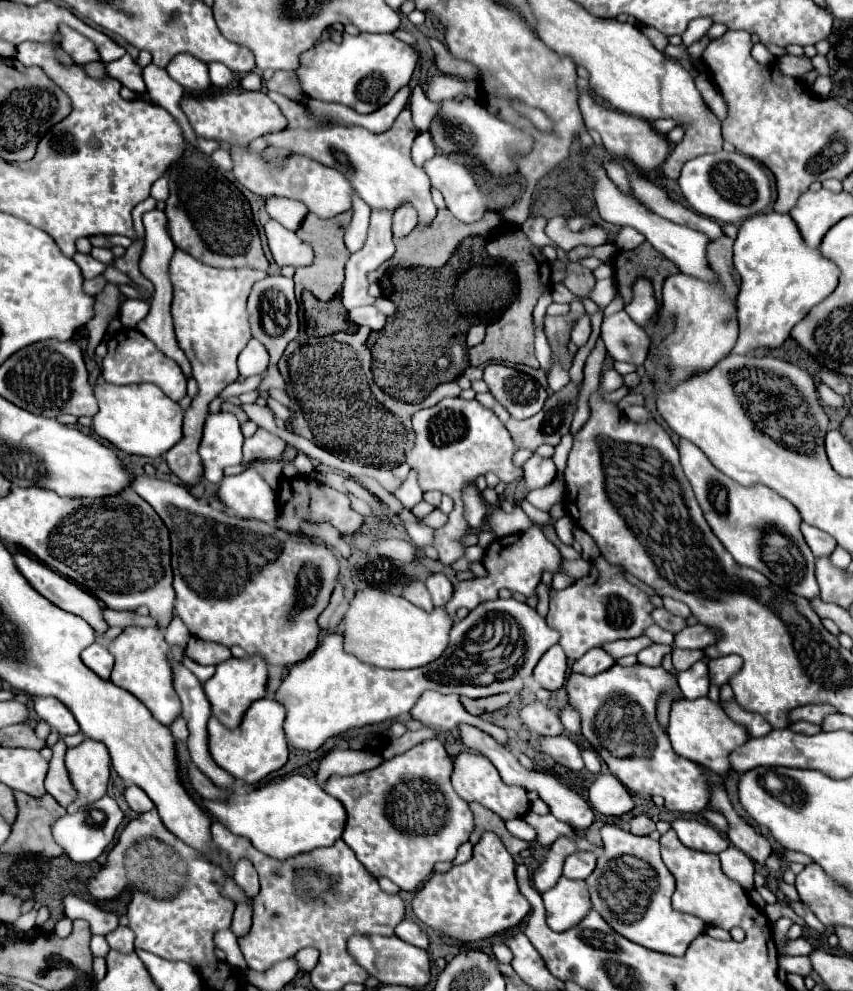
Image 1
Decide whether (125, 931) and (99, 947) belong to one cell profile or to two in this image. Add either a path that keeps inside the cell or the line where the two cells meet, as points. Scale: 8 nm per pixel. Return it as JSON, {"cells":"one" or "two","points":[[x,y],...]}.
{"cells":"two","points":[[106,935],[106,939],[109,943],[110,949]]}

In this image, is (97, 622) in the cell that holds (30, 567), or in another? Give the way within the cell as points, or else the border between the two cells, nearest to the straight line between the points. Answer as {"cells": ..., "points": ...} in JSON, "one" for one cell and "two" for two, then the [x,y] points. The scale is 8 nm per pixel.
{"cells":"one","points":[[60,588]]}

